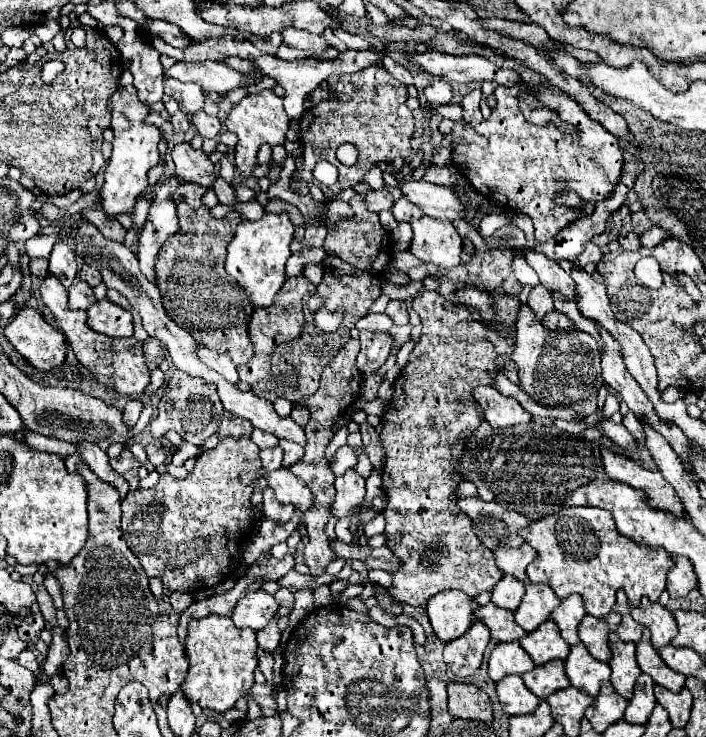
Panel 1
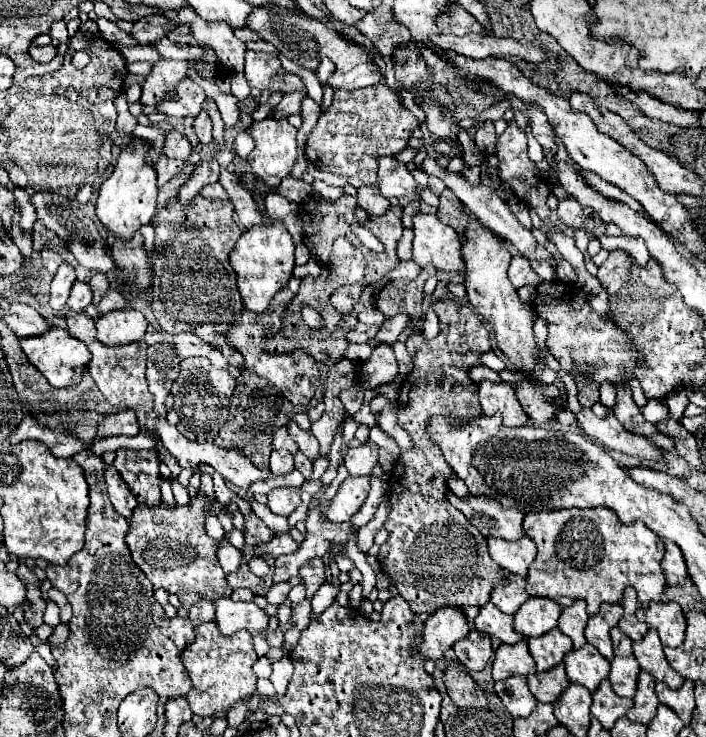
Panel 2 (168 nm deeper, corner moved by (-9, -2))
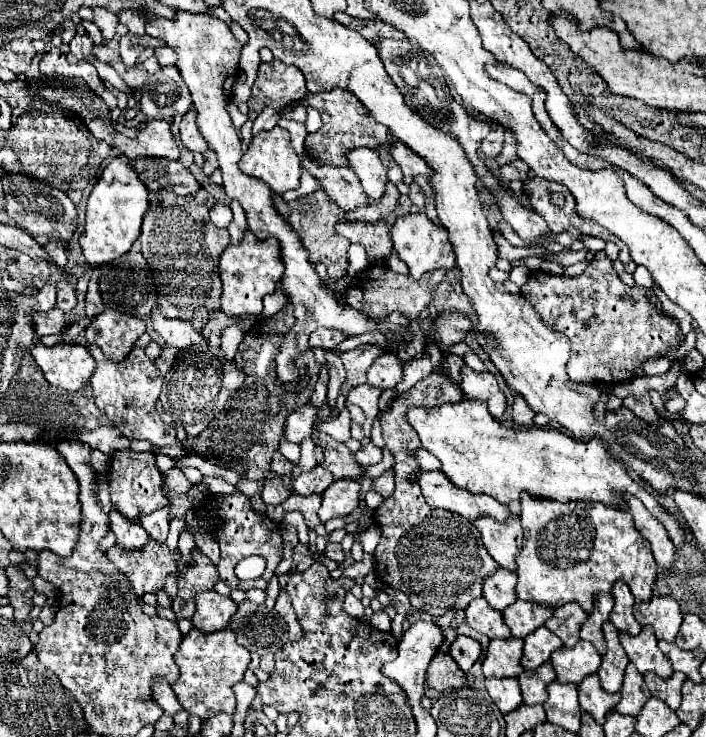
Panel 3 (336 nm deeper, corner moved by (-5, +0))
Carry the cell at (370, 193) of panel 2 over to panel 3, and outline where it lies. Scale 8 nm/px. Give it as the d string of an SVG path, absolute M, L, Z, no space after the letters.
M303 158L303 168L321 180L321 188L333 198L343 210L355 210L359 206L367 206L369 198L361 186L361 180L351 168L335 168L311 158Z

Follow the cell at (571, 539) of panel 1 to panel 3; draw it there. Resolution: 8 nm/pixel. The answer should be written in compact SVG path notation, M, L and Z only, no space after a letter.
M521 494L521 526L525 532L523 550L517 556L517 598L559 608L567 602L579 602L589 614L593 610L593 598L599 592L611 592L615 580L623 580L637 602L649 602L651 590L657 578L657 562L651 554L651 544L645 542L641 532L635 528L633 516L621 508L609 508L595 502L553 502L541 498L529 498Z

